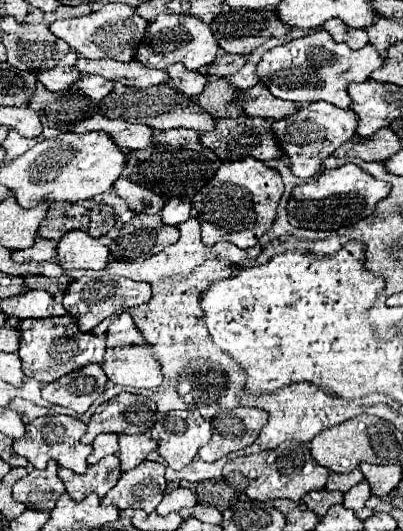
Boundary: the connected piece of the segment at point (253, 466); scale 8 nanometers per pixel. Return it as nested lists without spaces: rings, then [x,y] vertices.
[[[284,441],[282,445],[268,449],[268,451],[258,451],[258,453],[244,455],[244,457],[234,457],[234,459],[226,461],[224,477],[232,471],[238,471],[244,477],[248,477],[250,483],[246,487],[246,495],[256,501],[272,501],[272,499],[280,499],[280,497],[298,501],[308,491],[324,489],[326,479],[330,475],[330,471],[326,467],[316,465],[314,457],[310,455],[308,445],[298,443],[298,441]]]

